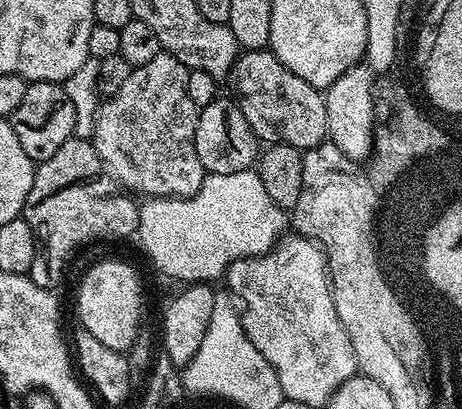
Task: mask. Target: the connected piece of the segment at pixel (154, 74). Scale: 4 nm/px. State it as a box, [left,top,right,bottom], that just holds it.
[90,49,206,197]

